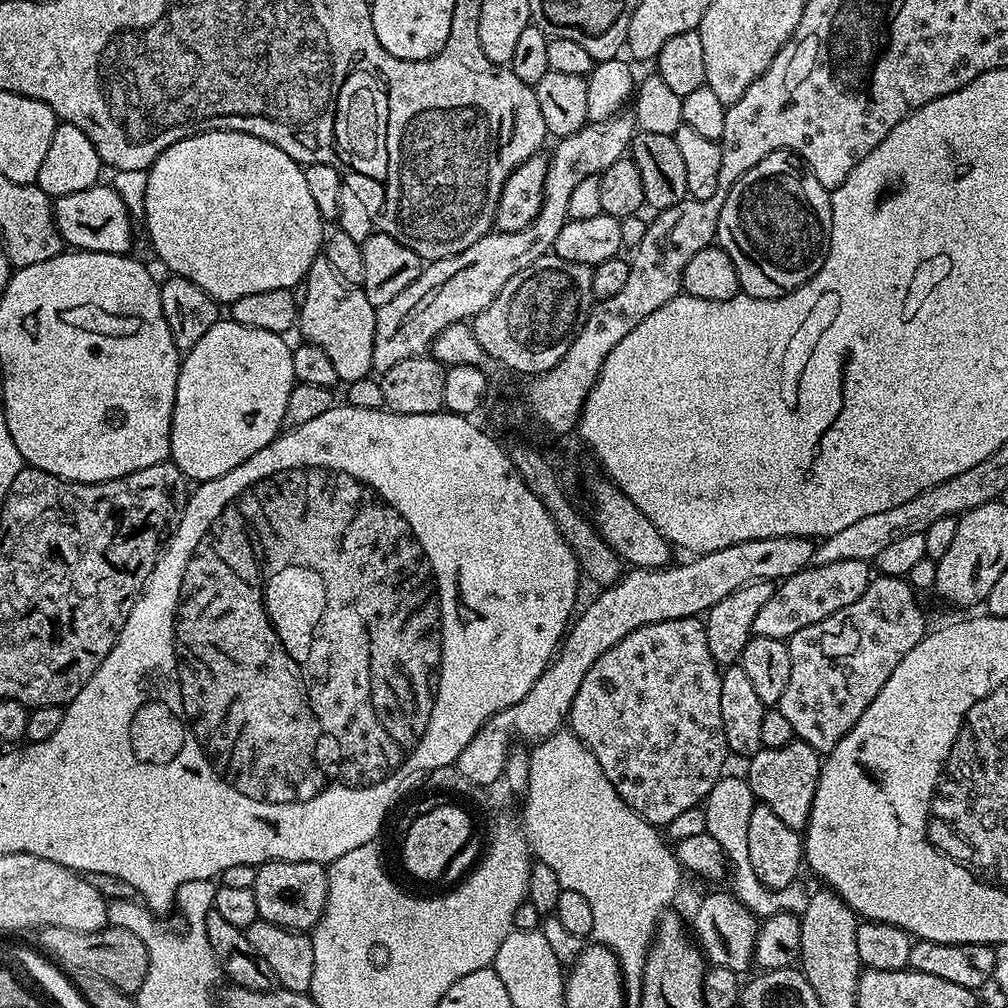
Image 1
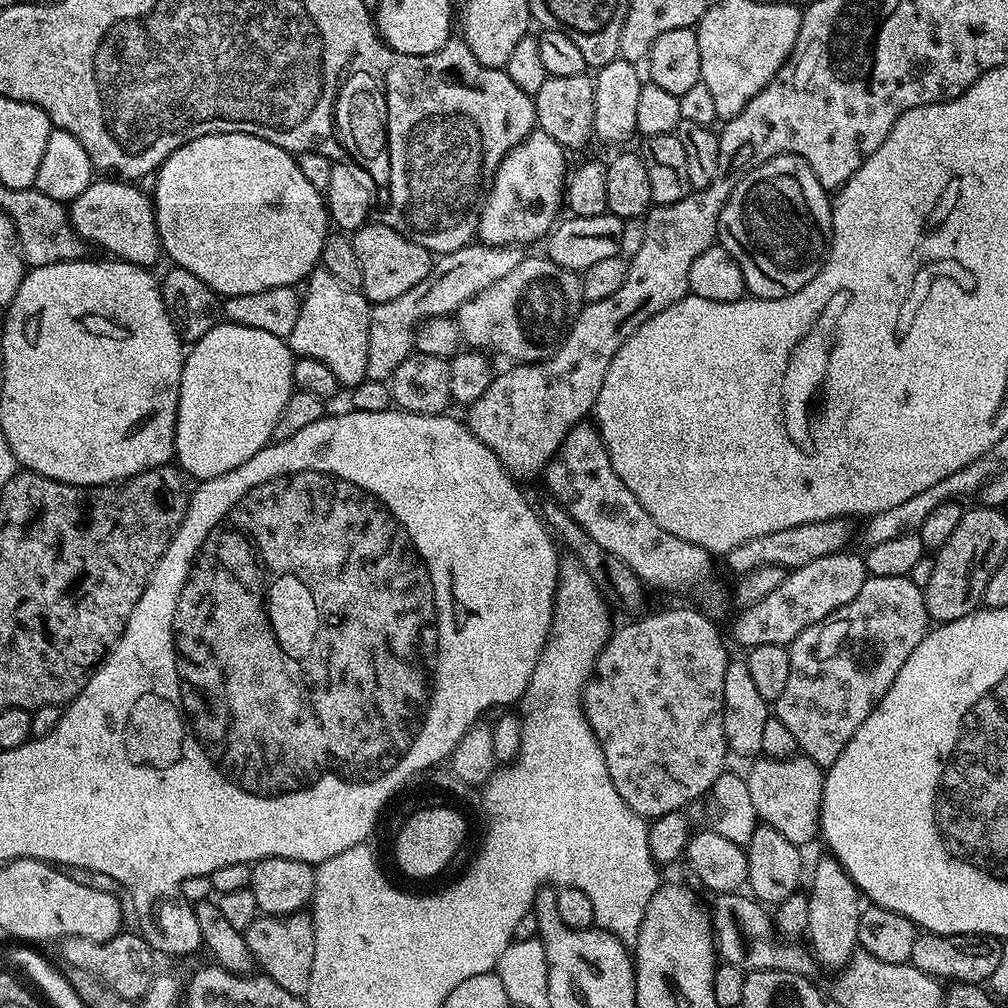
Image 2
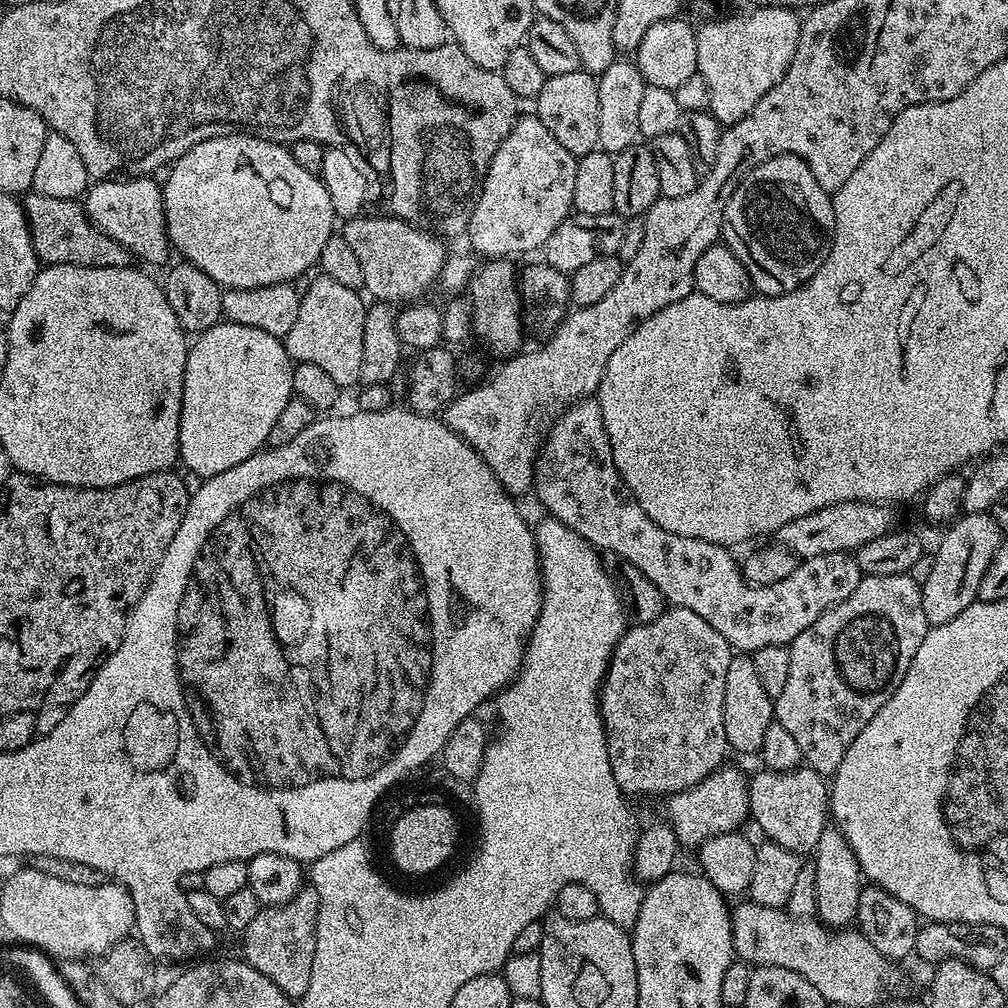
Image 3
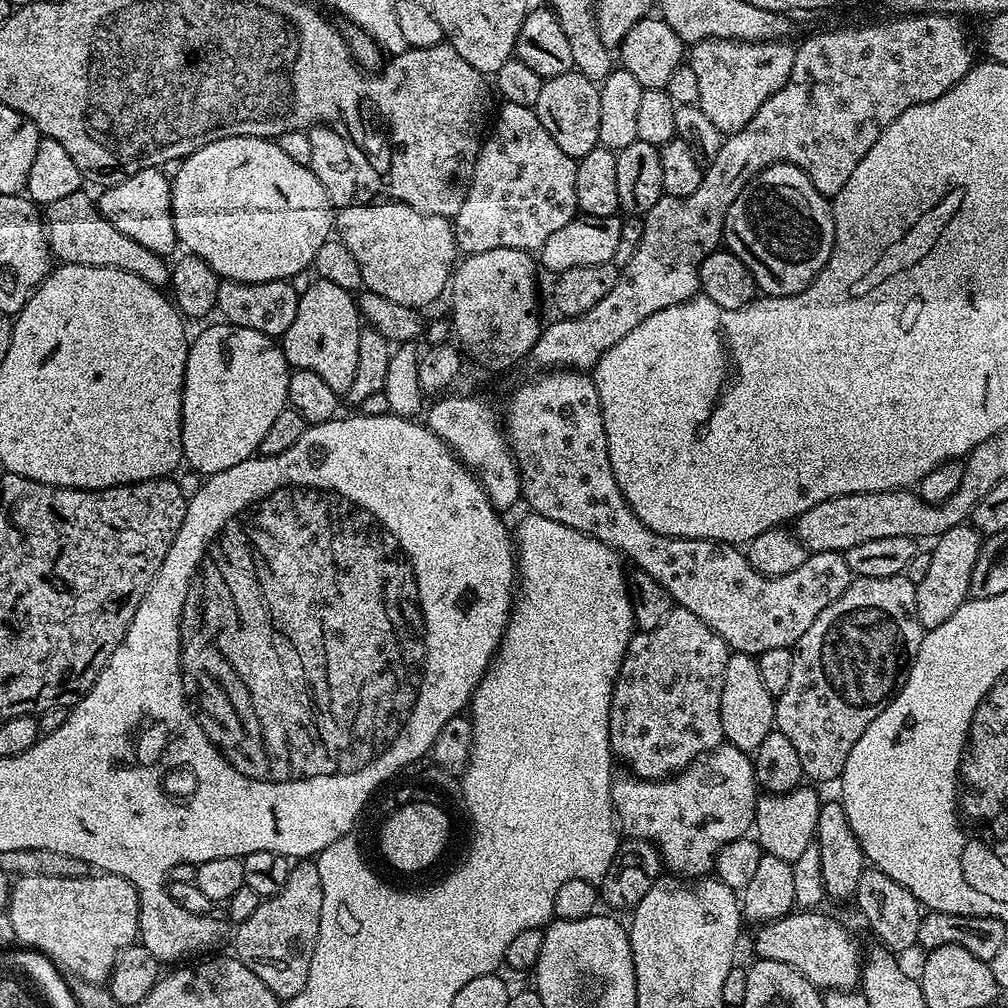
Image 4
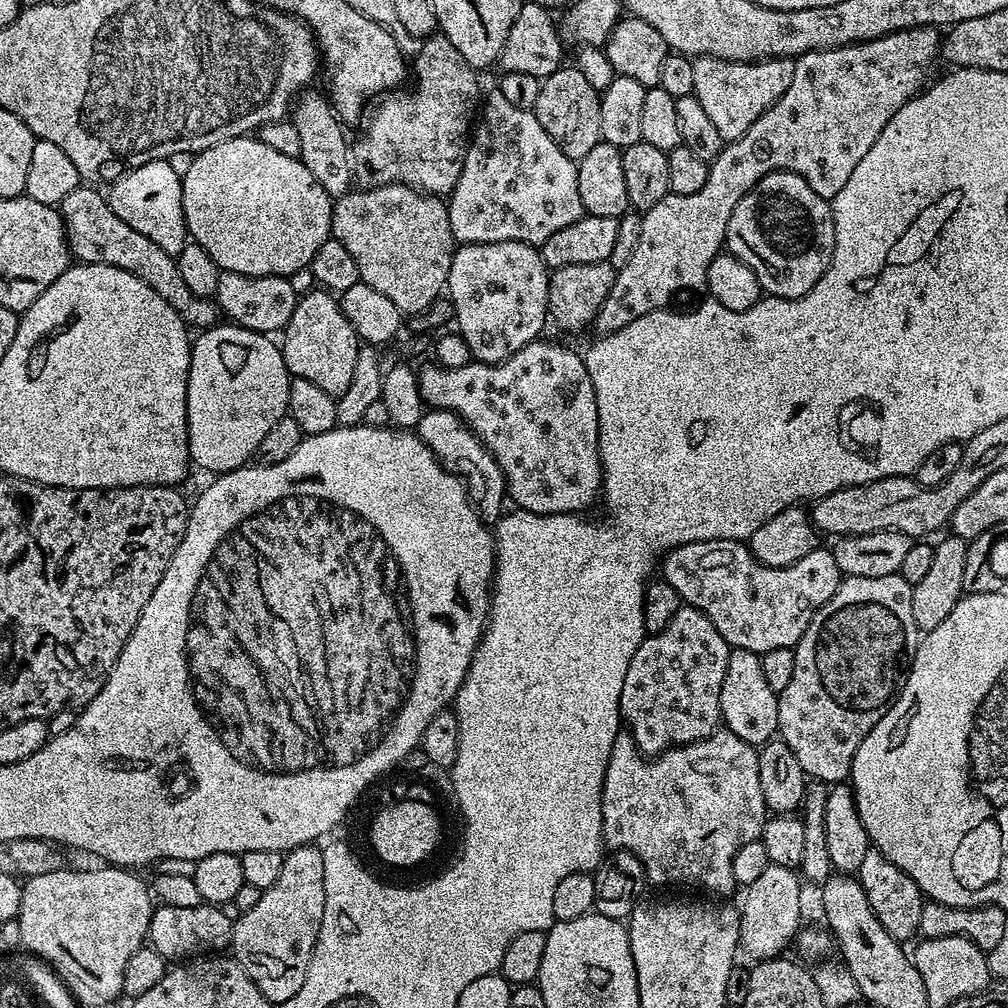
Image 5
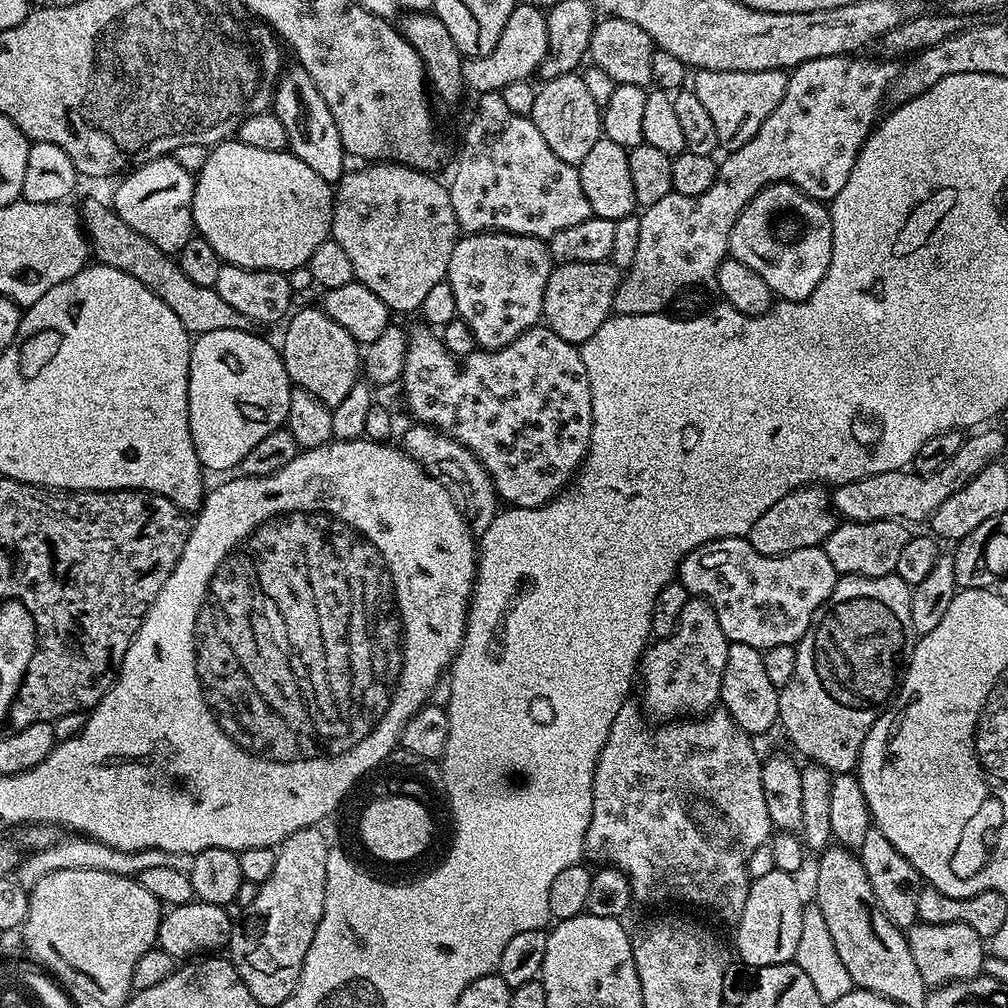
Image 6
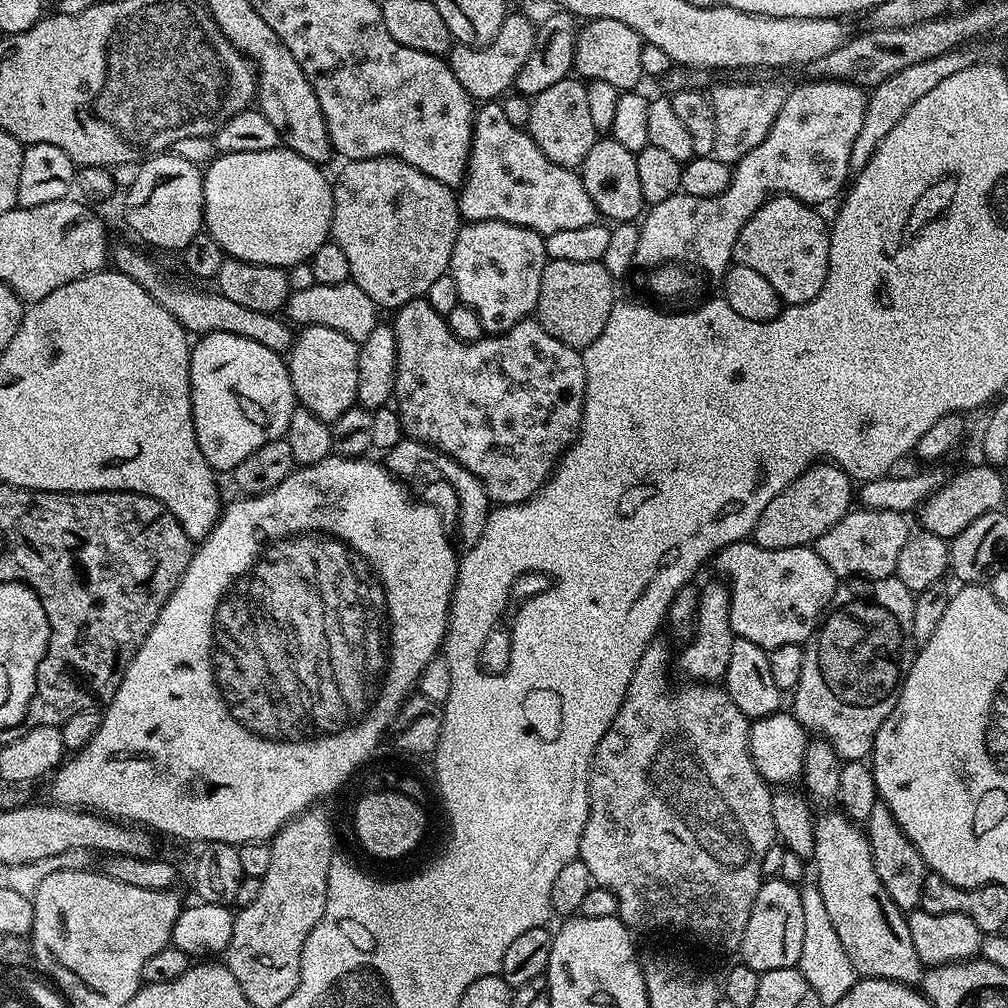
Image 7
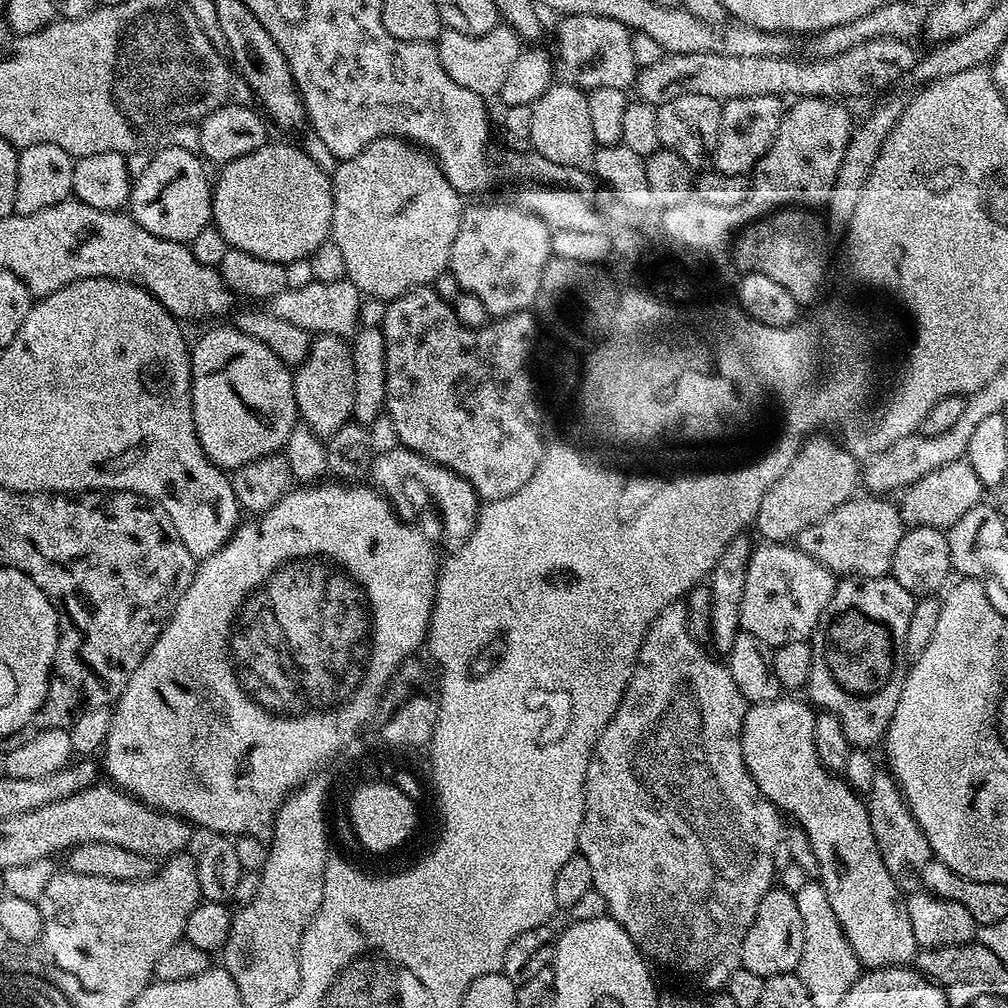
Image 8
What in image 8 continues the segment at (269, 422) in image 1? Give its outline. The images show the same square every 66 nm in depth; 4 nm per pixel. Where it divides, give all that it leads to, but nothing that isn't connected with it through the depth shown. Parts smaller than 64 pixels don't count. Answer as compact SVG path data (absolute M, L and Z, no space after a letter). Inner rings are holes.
M234 326L216 328L208 332L191 349L192 357L192 413L196 433L202 442L204 452L219 468L231 470L254 458L280 452L290 438L290 430L298 423L296 399L292 389L293 373L288 365L262 342L242 334Z

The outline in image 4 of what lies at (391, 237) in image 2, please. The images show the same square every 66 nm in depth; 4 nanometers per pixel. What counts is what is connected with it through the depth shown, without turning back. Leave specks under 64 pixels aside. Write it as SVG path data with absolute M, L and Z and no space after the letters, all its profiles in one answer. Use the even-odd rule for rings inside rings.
M353 202L347 208L339 209L334 216L334 232L335 235L346 246L346 250L350 250L350 254L354 254L354 258L358 262L358 270L362 270L362 282L367 291L374 294L382 294L382 298L390 298L390 302L399 302L401 306L410 306L417 310L424 310L427 304L432 304L440 295L445 295L446 289L449 287L454 271L454 265L458 260L458 249L456 246L456 230L453 221L447 216L431 216L430 214L422 214L418 210L414 210L406 204L399 202L388 202L392 204L360 204L361 202Z

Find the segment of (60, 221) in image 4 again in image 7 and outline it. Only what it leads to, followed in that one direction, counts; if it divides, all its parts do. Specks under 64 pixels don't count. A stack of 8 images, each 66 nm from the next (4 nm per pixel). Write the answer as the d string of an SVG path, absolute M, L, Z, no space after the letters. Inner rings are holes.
M120 244L117 248L115 245L110 254L110 264L115 271L126 274L126 278L138 282L138 286L142 286L142 290L146 290L146 294L150 294L154 302L161 304L189 334L195 334L197 337L208 336L212 332L238 334L242 338L250 338L250 342L258 342L258 346L266 346L266 350L274 350L281 354L292 351L293 329L289 321L279 315L262 310L249 310L239 302L230 302L230 298L223 296L219 290L203 292L200 288L179 284L178 281L171 280L146 253L139 252L128 244Z

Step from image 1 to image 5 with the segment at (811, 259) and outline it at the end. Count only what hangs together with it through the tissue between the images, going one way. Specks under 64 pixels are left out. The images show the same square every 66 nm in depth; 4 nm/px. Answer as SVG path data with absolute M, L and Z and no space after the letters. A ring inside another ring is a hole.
M771 172L734 206L724 238L727 251L758 274L758 282L767 295L797 300L830 266L835 233L829 201L814 194L797 172Z

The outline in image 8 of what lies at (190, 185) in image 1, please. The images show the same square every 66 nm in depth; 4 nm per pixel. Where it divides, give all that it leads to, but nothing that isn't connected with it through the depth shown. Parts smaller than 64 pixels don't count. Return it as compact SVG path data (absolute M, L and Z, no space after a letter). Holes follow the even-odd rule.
M269 142L264 147L223 165L219 169L219 172L220 181L215 181L212 194L212 218L215 228L221 232L231 247L237 248L238 250L246 250L258 258L266 258L282 265L288 265L292 260L311 256L314 250L318 250L320 243L329 239L332 231L332 181L330 176L324 173L311 160L303 147L298 146L298 148L295 148L292 144L275 144L275 142Z

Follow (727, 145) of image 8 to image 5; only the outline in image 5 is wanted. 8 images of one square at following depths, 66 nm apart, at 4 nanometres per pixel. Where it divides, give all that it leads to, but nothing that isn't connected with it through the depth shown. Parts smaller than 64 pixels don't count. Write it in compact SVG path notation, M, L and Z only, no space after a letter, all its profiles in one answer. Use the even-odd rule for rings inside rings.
M698 56L692 60L694 66L694 95L706 110L706 115L714 121L718 134L722 134L725 142L742 138L754 122L782 94L786 94L786 86L794 79L795 59L778 58L777 60L757 60L751 64L737 60L723 60L713 56Z

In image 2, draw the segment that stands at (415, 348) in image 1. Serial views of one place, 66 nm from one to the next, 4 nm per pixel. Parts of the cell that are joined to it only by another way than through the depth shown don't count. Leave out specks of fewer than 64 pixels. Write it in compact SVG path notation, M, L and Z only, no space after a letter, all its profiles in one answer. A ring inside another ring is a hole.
M473 242L465 248L443 253L418 286L410 286L406 294L390 298L390 302L372 304L370 342L366 342L366 374L369 380L389 381L404 359L414 351L416 329L432 316L452 316L463 303L484 292L500 278L505 278L522 259L519 247L503 248Z

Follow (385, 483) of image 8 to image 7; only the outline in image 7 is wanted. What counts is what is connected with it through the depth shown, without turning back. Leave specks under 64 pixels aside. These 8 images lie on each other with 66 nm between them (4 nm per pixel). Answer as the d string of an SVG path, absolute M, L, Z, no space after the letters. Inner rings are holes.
M402 439L398 442L398 446L387 449L386 467L397 480L401 482L409 482L420 484L425 480L428 484L449 484L456 491L456 516L460 519L460 540L464 543L465 549L473 548L478 542L478 538L482 538L482 530L486 530L486 522L490 511L490 501L486 490L482 486L482 482L478 482L478 478L474 474L470 474L470 470L466 470L454 458L447 456L445 452L439 452L437 448L432 448L429 444L423 444L417 440Z

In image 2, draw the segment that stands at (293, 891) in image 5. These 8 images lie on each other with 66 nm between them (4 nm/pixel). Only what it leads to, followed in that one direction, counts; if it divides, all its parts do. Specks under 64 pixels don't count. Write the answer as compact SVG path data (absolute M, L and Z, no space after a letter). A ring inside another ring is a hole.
M261 914L245 930L244 937L250 946L250 954L254 954L256 967L263 975L278 982L282 990L290 990L290 994L304 996L307 993L310 986L310 970L314 970L314 930L311 915L266 916Z

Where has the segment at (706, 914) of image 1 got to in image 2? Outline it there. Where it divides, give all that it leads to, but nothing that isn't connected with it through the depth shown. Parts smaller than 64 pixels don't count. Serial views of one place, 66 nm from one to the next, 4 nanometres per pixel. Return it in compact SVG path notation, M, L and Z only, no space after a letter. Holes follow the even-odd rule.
M739 891L722 893L713 900L713 904L710 904L712 934L716 938L716 950L723 963L743 968L745 973L776 968L779 972L793 972L799 976L811 977L812 971L817 970L816 960L803 943L788 942L780 946L784 948L776 948L778 940L774 935L773 917L759 900Z

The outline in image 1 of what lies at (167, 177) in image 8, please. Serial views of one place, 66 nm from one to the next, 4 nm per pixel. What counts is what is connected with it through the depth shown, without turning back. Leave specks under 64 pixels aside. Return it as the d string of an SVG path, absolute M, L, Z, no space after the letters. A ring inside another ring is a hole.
M97 182L92 188L78 190L78 194L55 197L52 205L52 221L60 231L69 249L81 252L105 252L123 256L131 253L133 213L116 192L115 187Z

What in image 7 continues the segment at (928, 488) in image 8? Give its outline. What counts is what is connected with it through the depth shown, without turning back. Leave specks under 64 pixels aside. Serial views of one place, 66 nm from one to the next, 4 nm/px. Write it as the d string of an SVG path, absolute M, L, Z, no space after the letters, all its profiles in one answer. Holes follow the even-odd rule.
M979 462L973 468L960 472L956 477L945 479L944 485L932 496L929 496L918 509L919 527L925 532L951 542L974 518L982 518L982 514L997 511L1004 500L1004 480L995 467Z

